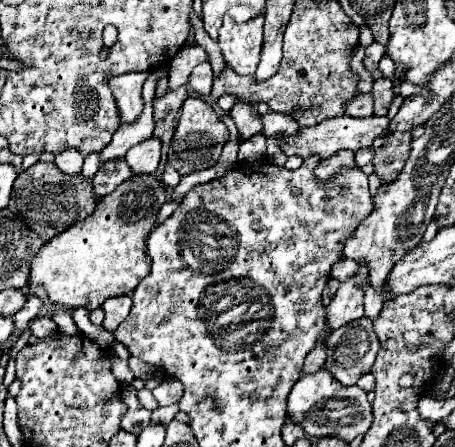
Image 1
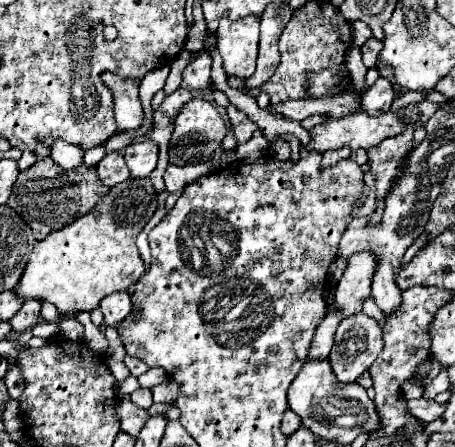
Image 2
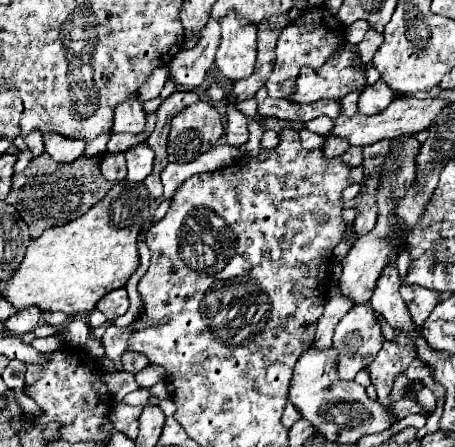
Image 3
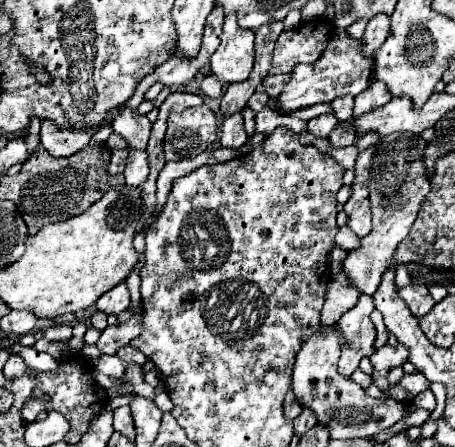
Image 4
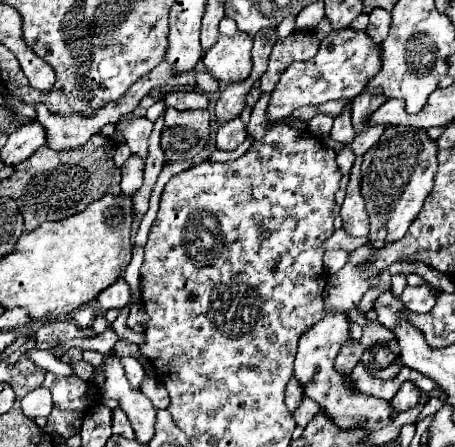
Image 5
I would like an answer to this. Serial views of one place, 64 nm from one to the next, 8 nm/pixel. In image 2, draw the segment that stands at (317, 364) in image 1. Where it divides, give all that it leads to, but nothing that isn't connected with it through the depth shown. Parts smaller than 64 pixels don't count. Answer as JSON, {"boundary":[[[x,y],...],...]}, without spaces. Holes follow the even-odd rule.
{"boundary":[[[330,304],[326,318],[322,320],[322,324],[318,326],[318,330],[314,334],[314,342],[312,342],[312,348],[308,352],[310,360],[312,358],[316,358],[316,360],[328,358],[330,348],[334,344],[334,332],[336,332],[336,326],[340,324],[340,320],[342,320],[342,314],[338,310],[334,310],[334,306]]]}

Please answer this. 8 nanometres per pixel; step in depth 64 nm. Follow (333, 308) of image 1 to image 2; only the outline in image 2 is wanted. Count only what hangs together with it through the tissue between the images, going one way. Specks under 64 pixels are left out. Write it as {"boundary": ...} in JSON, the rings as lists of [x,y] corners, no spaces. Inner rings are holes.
{"boundary":[[[360,252],[348,258],[348,268],[334,292],[334,304],[344,312],[344,318],[362,310],[362,302],[370,296],[374,268],[376,258],[372,252]]]}

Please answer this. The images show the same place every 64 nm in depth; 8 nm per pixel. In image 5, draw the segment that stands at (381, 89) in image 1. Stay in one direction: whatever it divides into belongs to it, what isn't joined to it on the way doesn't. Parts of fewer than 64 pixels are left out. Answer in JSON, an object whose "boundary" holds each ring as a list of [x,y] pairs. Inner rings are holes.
{"boundary":[[[362,92],[352,100],[352,124],[356,132],[362,132],[368,128],[368,116],[384,104],[384,96],[376,92],[376,96],[368,96],[368,92]]]}

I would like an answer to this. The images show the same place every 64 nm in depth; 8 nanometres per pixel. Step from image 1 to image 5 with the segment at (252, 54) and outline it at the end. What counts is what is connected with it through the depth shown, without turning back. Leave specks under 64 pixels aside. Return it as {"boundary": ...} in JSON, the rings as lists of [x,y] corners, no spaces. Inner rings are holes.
{"boundary":[[[224,18],[220,22],[220,38],[206,52],[204,66],[206,70],[224,84],[242,82],[248,78],[252,70],[252,38],[238,30],[232,18]]]}

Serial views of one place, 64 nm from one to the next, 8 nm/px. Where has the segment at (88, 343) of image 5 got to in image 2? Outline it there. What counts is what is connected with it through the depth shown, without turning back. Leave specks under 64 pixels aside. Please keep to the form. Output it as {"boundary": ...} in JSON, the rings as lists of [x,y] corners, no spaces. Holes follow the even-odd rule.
{"boundary":[[[106,328],[106,336],[108,336],[108,342],[110,342],[110,348],[106,352],[106,360],[108,360],[108,366],[110,366],[110,372],[112,376],[118,380],[118,382],[124,382],[130,372],[124,364],[124,356],[126,356],[126,350],[122,348],[122,342],[118,338],[118,332],[116,328]]]}

